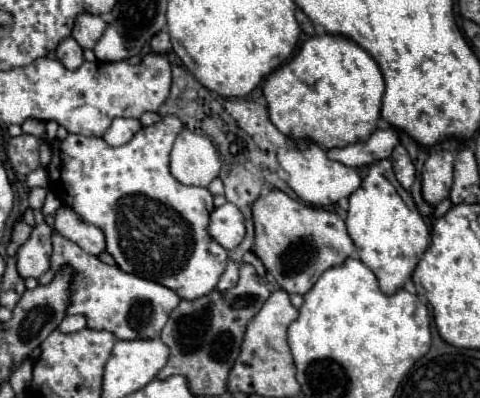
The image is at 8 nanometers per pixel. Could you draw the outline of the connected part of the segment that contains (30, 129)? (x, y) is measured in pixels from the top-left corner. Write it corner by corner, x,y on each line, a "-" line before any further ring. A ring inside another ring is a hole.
25,120
21,124
21,128
23,128
25,134
33,134
37,138
45,136
45,122
41,122
41,120

